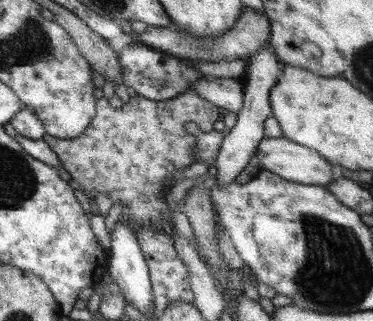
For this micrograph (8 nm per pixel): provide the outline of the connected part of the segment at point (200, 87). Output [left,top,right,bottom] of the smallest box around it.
[190,76,243,113]

